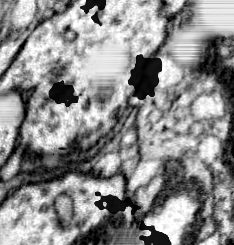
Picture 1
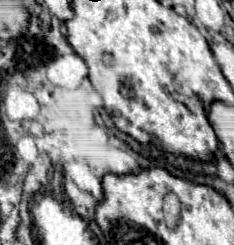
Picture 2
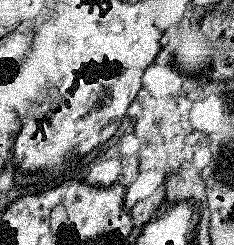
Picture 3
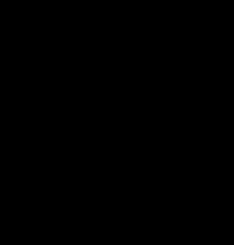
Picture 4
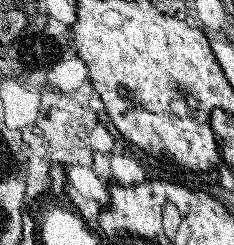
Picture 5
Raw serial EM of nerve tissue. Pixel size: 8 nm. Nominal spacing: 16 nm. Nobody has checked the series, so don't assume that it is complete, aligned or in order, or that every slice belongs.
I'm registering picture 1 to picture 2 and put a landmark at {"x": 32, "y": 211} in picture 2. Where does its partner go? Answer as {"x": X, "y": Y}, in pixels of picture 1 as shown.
{"x": 198, "y": 207}

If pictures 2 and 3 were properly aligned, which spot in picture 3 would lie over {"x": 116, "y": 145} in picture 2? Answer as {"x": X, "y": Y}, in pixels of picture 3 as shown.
{"x": 111, "y": 153}

